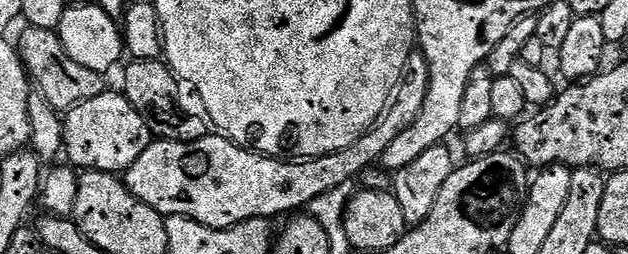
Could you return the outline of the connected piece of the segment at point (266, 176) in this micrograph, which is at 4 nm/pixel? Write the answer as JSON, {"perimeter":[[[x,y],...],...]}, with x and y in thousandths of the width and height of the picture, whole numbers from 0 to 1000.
{"perimeter":[[[659,197],[653,228],[646,228],[637,331],[599,500],[576,528],[576,543],[551,591],[473,638],[385,583],[355,528],[333,528],[309,559],[248,543],[226,591],[220,638],[196,681],[194,705],[213,780],[232,795],[232,811],[252,827],[264,858],[299,850],[331,898],[371,898],[393,866],[441,858],[451,835],[471,843],[489,823],[500,780],[513,780],[513,764],[532,748],[532,732],[567,709],[572,677],[583,673],[591,646],[604,650],[608,606],[615,606],[615,575],[626,567],[640,512],[653,512],[666,449],[672,449],[683,339],[682,236],[674,205]]]}

